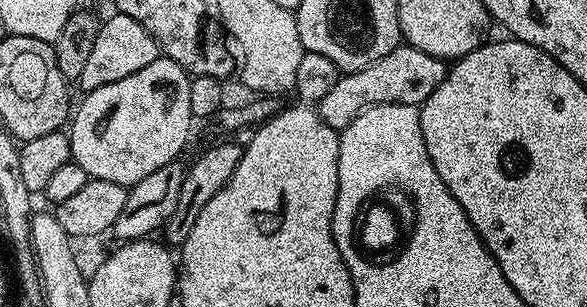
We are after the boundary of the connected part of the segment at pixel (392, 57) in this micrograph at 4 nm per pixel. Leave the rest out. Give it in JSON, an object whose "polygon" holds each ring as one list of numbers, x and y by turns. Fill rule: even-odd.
{"polygon":[[398,46,395,50,391,50,391,54,379,58,379,62,363,70,338,75,335,86,331,86,331,90,324,93,319,101,321,117,327,122,327,126,340,130,346,128,359,113,380,104,420,106,445,81,446,71,446,61,439,57,427,54,418,48]]}

